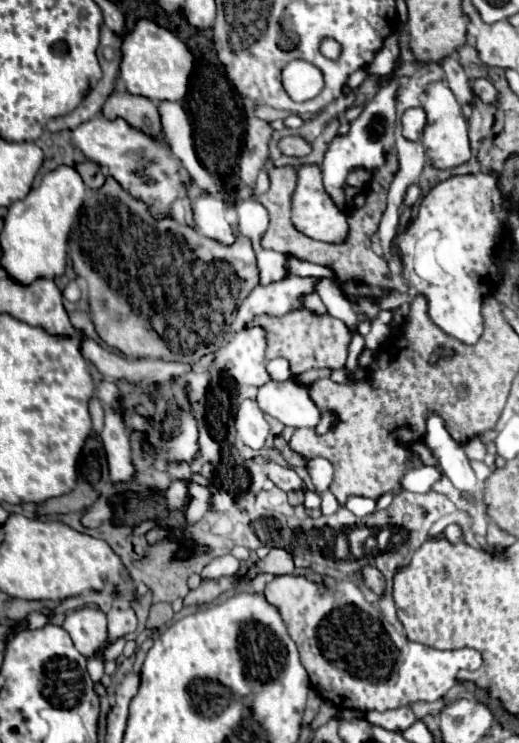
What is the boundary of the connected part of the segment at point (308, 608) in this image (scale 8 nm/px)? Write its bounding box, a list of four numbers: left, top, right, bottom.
[264,575,482,711]

